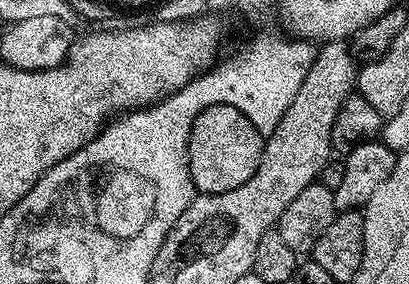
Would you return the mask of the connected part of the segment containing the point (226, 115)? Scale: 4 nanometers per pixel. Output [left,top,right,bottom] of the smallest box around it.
[189,104,265,194]

